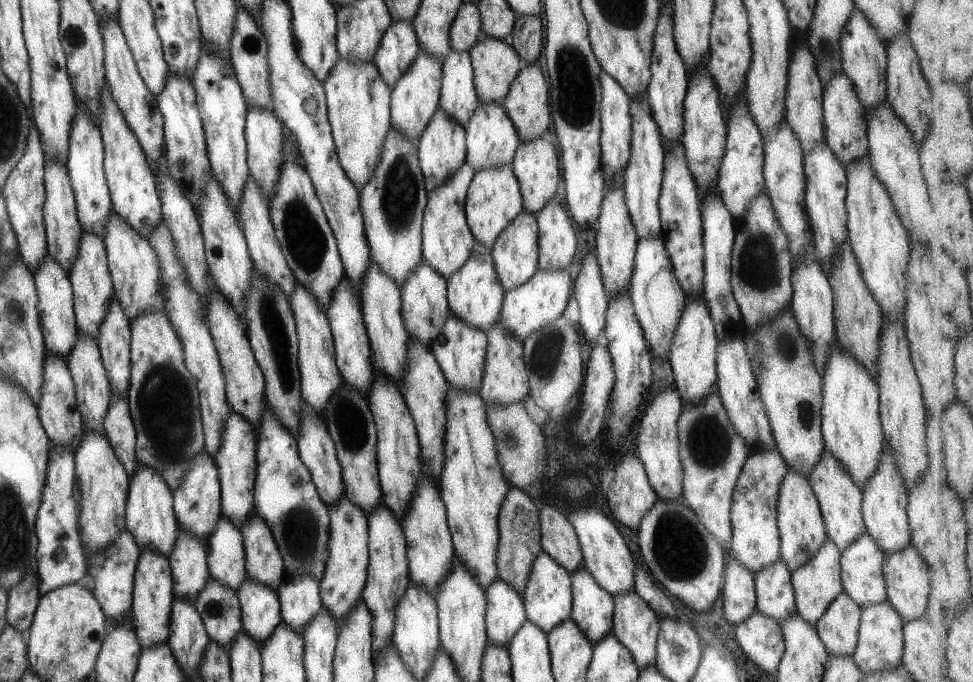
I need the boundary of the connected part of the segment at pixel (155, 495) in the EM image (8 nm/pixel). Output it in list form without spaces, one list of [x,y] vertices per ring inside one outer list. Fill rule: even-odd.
[[[137,463],[135,472],[128,480],[127,498],[125,499],[125,527],[133,536],[137,548],[153,548],[168,558],[177,538],[178,524],[172,507],[171,490],[165,480],[149,466]]]

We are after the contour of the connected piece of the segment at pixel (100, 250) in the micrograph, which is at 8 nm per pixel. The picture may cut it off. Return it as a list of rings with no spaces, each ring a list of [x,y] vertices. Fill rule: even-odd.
[[[81,231],[77,244],[73,266],[69,268],[68,277],[72,290],[72,308],[76,327],[81,334],[93,338],[97,342],[97,328],[103,322],[105,312],[109,312],[109,304],[114,298],[112,280],[106,265],[106,252],[102,238],[89,232]]]

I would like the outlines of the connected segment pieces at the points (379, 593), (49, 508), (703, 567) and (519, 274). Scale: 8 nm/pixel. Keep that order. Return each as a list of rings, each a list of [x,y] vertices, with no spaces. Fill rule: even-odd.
[[[377,506],[371,510],[366,522],[369,558],[365,586],[361,595],[369,614],[373,616],[371,618],[371,660],[375,660],[375,656],[381,654],[385,646],[392,645],[393,606],[397,596],[403,594],[403,588],[407,584],[407,556],[405,556],[405,540],[399,522],[395,520],[391,510],[387,510],[385,506]]]
[[[50,448],[49,462],[45,473],[45,484],[42,490],[42,503],[39,504],[35,515],[35,532],[38,536],[36,573],[37,590],[39,596],[51,592],[53,588],[67,586],[67,584],[88,584],[89,576],[86,574],[85,555],[79,544],[79,533],[76,520],[78,506],[74,493],[76,482],[73,450],[71,448]]]
[[[656,500],[641,518],[636,536],[645,566],[671,597],[696,613],[697,610],[709,608],[719,598],[725,566],[724,546],[705,530],[695,512],[687,505],[671,500]]]
[[[521,209],[521,212],[507,224],[505,230],[493,242],[490,248],[493,268],[495,268],[495,274],[497,274],[503,290],[511,290],[521,286],[523,282],[527,282],[531,278],[531,275],[537,269],[537,229],[536,214],[531,214],[531,212],[525,212],[525,210]]]

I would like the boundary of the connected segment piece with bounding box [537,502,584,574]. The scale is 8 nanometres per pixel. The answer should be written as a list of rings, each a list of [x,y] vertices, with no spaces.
[[[543,502],[537,505],[539,512],[540,546],[559,566],[569,574],[583,565],[583,556],[576,532],[559,508]]]

